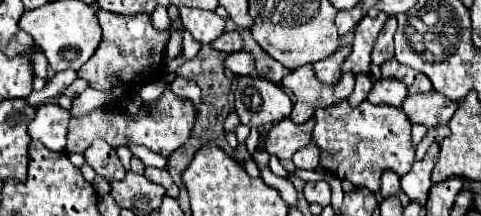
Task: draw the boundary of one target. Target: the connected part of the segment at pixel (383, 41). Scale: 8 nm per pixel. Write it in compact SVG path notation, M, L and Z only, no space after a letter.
M391 16L387 20L383 32L379 34L377 42L375 42L375 48L373 48L373 54L371 54L373 64L379 66L379 64L383 64L383 62L393 58L393 34L395 34L395 30L397 30L397 18Z

